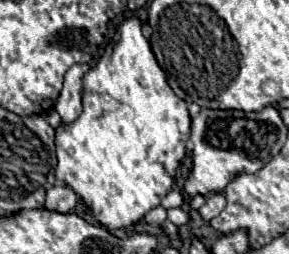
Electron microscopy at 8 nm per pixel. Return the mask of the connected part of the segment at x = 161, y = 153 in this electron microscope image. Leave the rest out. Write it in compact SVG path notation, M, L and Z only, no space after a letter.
M127 17L117 25L117 33L95 67L91 67L83 77L83 113L71 125L57 127L57 179L65 181L87 207L91 207L93 217L107 225L109 229L129 227L145 217L145 213L161 203L169 193L175 171L185 157L185 143L189 139L191 117L187 103L181 101L169 83L165 81L165 71L159 67L149 41L141 33L141 21L137 17Z

